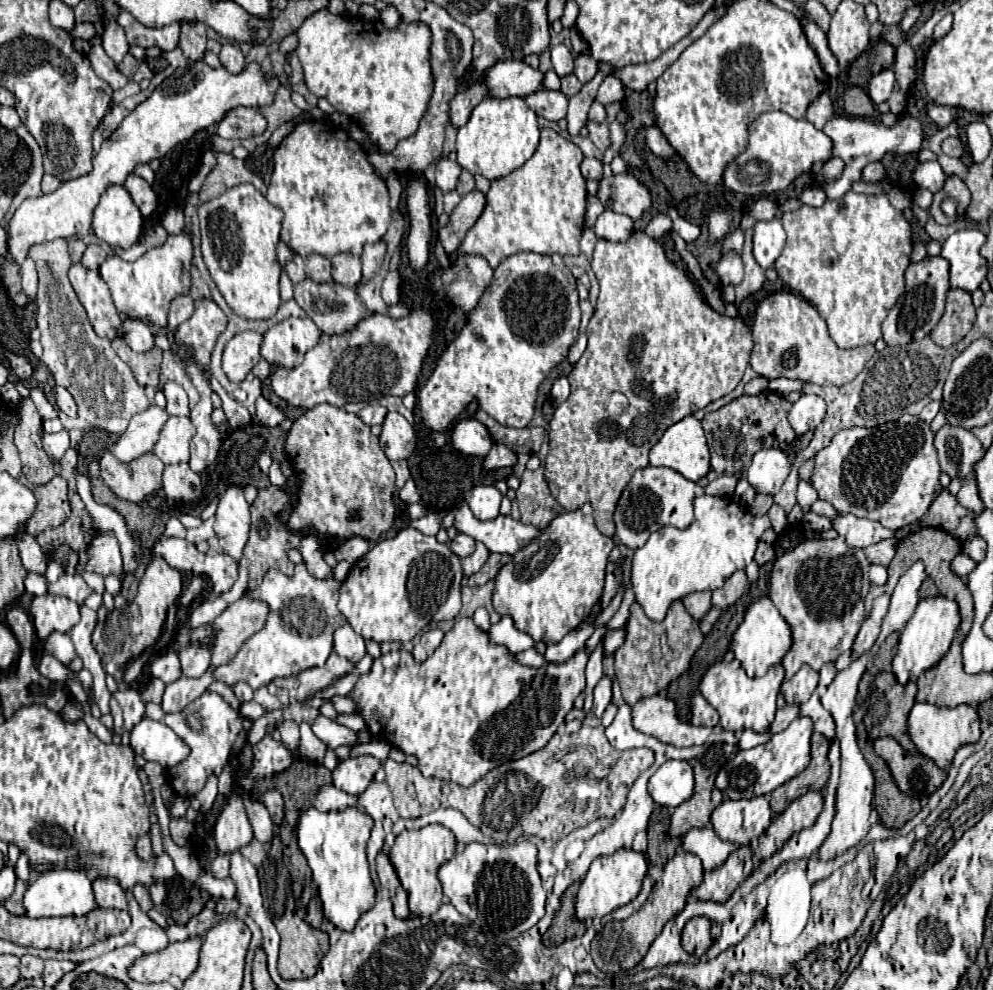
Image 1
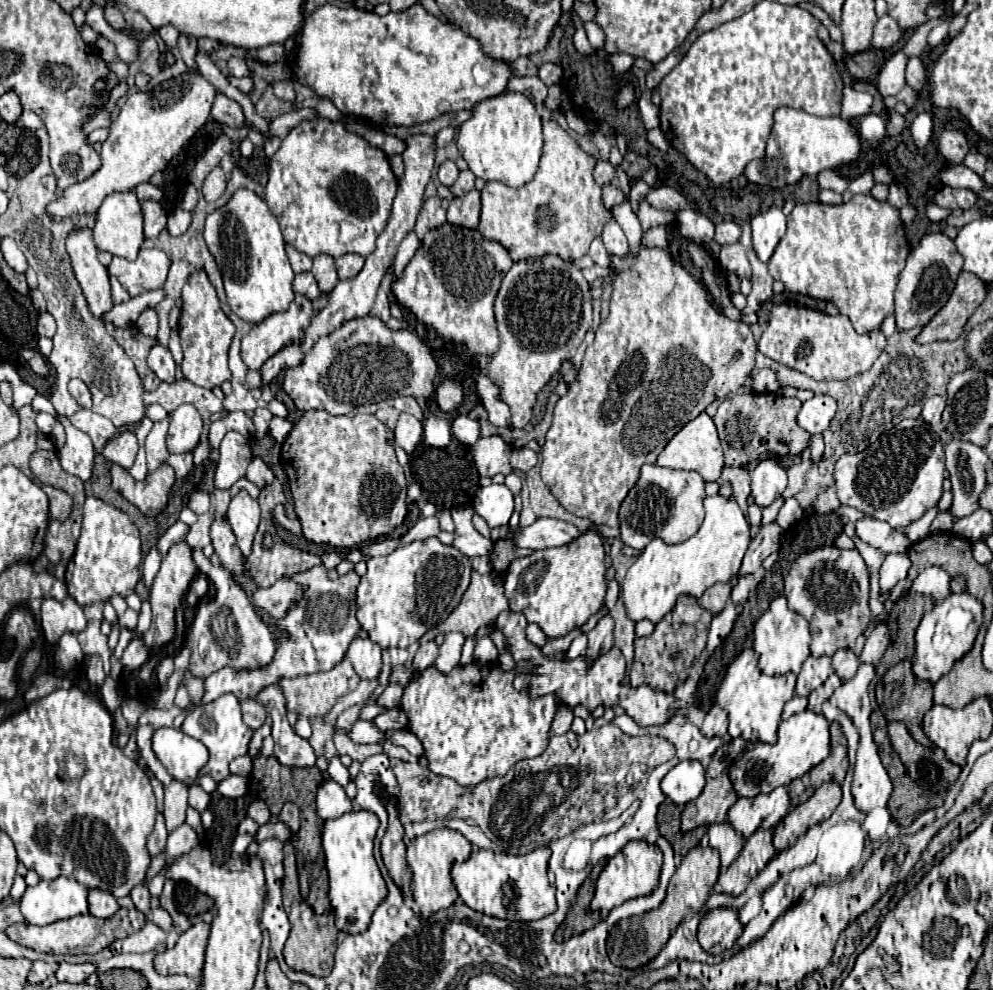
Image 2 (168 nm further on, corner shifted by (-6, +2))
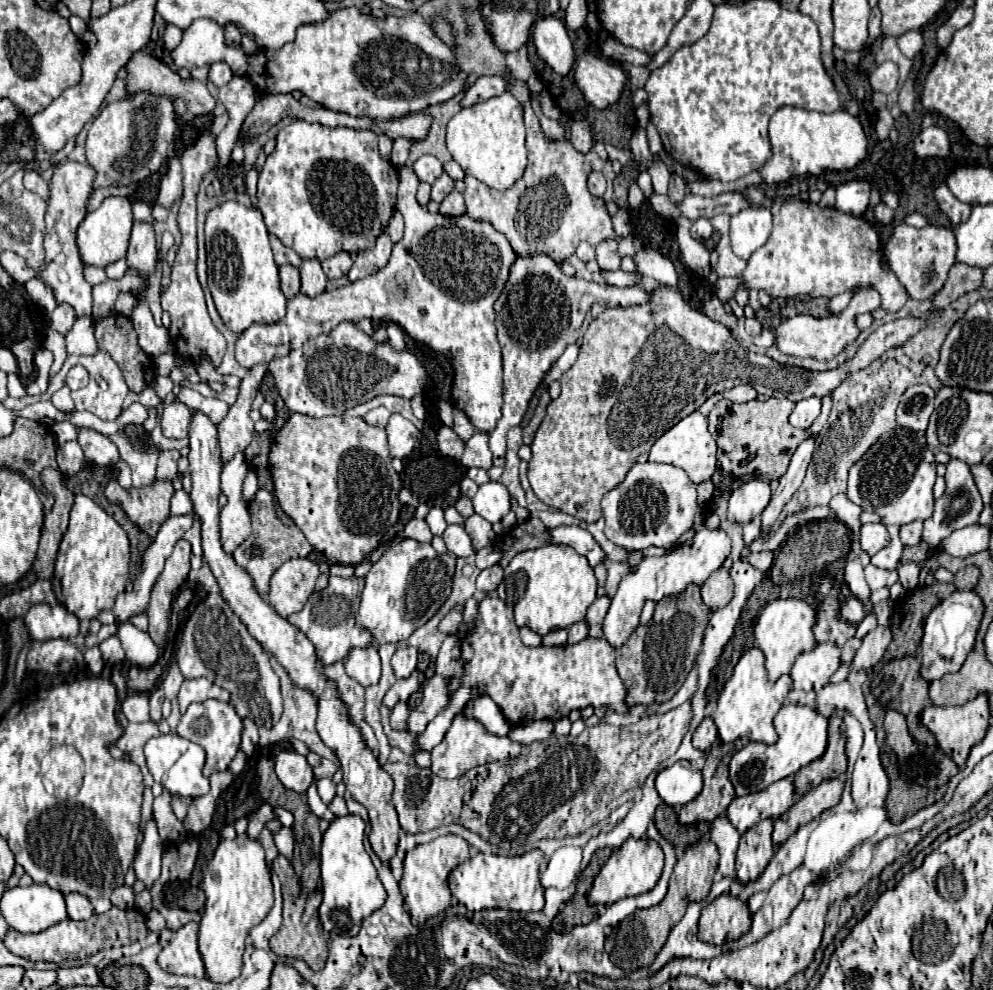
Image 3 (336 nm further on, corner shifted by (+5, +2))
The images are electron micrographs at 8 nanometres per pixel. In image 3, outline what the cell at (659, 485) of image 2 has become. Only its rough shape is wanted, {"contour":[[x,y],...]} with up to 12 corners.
{"contour":[[636,463],[602,499],[604,535],[626,551],[678,545],[696,483]]}

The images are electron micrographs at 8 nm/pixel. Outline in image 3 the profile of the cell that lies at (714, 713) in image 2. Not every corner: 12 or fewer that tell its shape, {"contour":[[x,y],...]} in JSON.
{"contour":[[710,717],[692,735],[694,747],[708,753],[718,739],[718,729]]}

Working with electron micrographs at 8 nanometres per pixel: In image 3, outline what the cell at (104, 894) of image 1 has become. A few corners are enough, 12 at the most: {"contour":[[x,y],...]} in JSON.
{"contour":[[66,895],[68,917],[92,917],[92,905],[84,895]]}

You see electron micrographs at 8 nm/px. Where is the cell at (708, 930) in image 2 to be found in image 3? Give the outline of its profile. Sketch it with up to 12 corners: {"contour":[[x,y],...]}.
{"contour":[[720,895],[702,909],[700,939],[730,943],[750,931],[746,901]]}

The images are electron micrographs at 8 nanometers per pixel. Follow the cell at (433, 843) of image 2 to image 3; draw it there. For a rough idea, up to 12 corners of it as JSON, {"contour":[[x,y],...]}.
{"contour":[[438,837],[406,853],[400,891],[414,925],[452,905],[448,873],[468,841]]}

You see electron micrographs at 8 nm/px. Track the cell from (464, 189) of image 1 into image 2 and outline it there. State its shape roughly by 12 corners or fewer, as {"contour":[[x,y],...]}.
{"contour":[[471,169],[459,173],[451,185],[455,197],[475,189]]}

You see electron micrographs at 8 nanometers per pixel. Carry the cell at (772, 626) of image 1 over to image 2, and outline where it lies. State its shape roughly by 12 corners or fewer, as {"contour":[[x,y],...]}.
{"contour":[[783,595],[753,627],[765,675],[799,673],[809,653],[809,623]]}

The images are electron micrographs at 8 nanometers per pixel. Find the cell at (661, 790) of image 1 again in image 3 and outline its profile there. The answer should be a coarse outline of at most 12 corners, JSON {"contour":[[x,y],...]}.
{"contour":[[686,763],[658,773],[656,789],[682,807],[702,791],[702,773]]}

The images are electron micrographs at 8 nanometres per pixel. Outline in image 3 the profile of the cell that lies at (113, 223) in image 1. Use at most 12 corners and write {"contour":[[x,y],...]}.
{"contour":[[106,197],[76,233],[84,265],[124,259],[132,207]]}

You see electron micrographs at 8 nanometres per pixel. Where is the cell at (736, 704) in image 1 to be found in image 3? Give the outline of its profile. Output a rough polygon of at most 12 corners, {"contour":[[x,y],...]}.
{"contour":[[746,651],[712,715],[720,739],[776,743],[772,719],[792,688]]}

